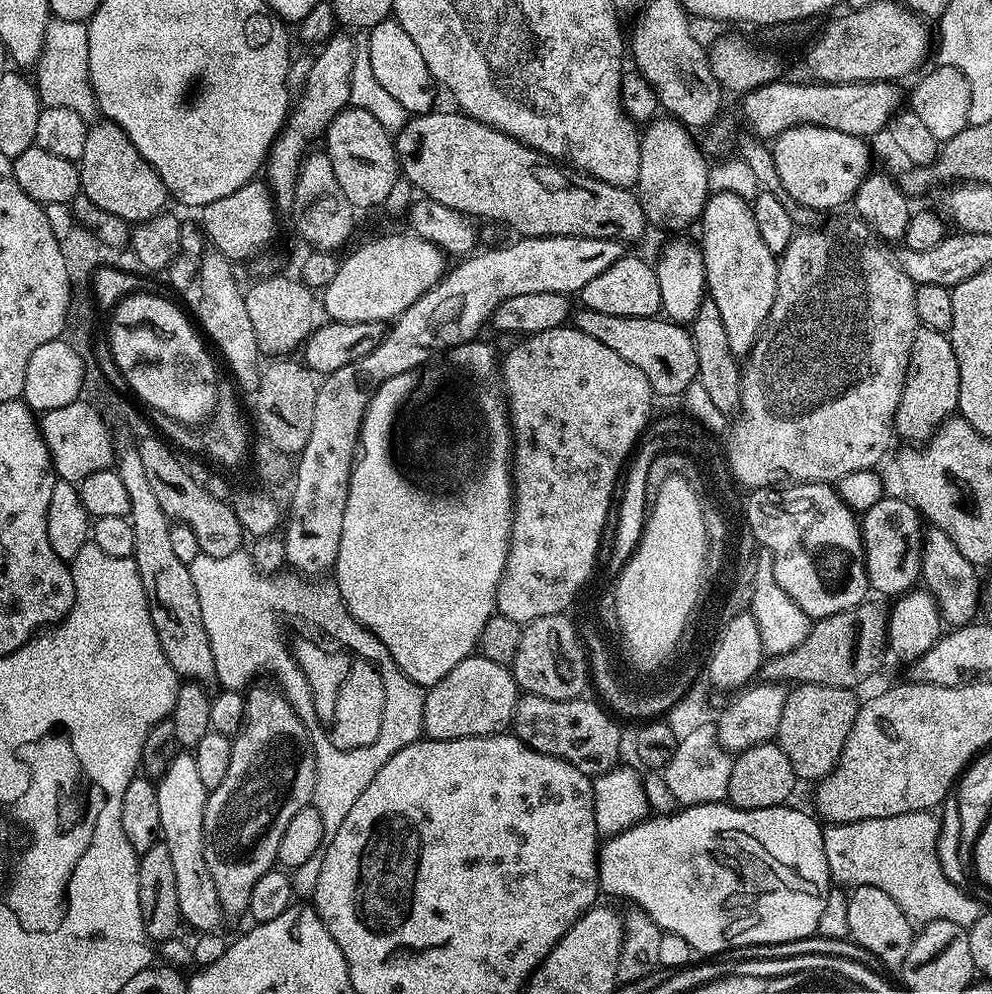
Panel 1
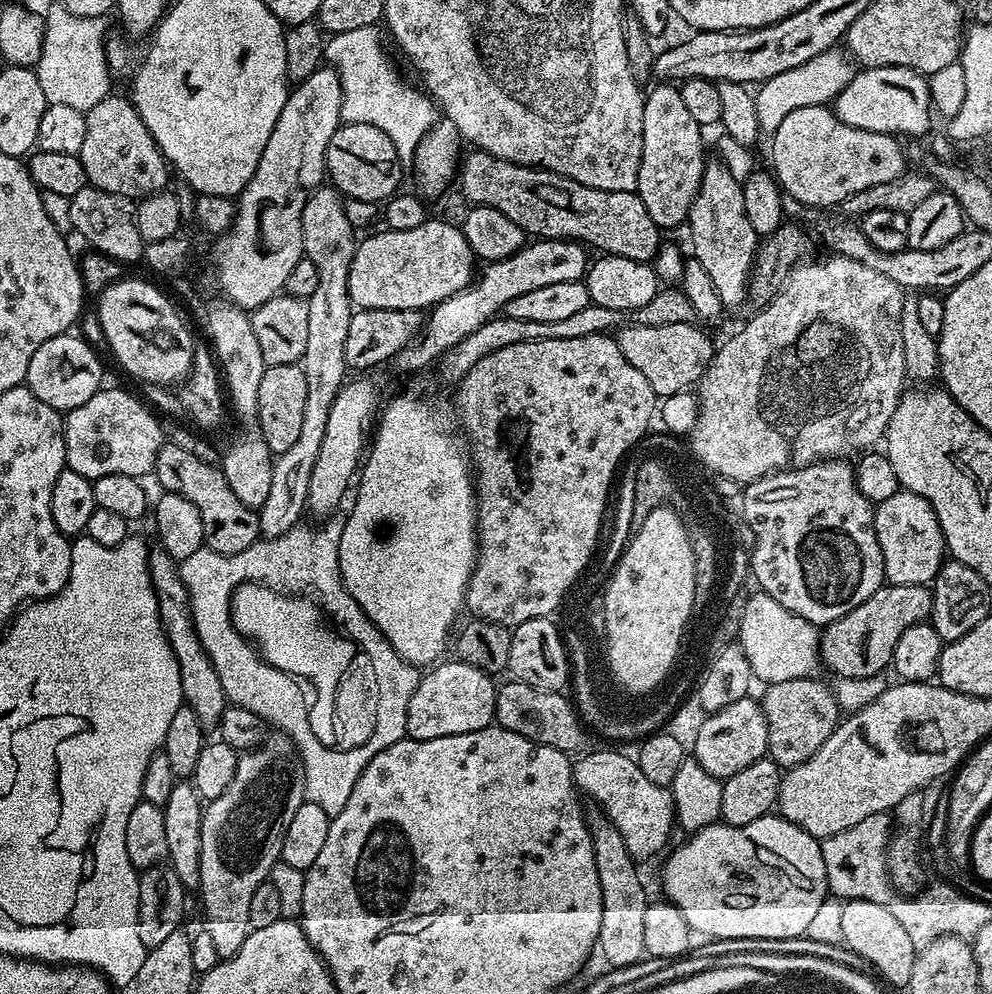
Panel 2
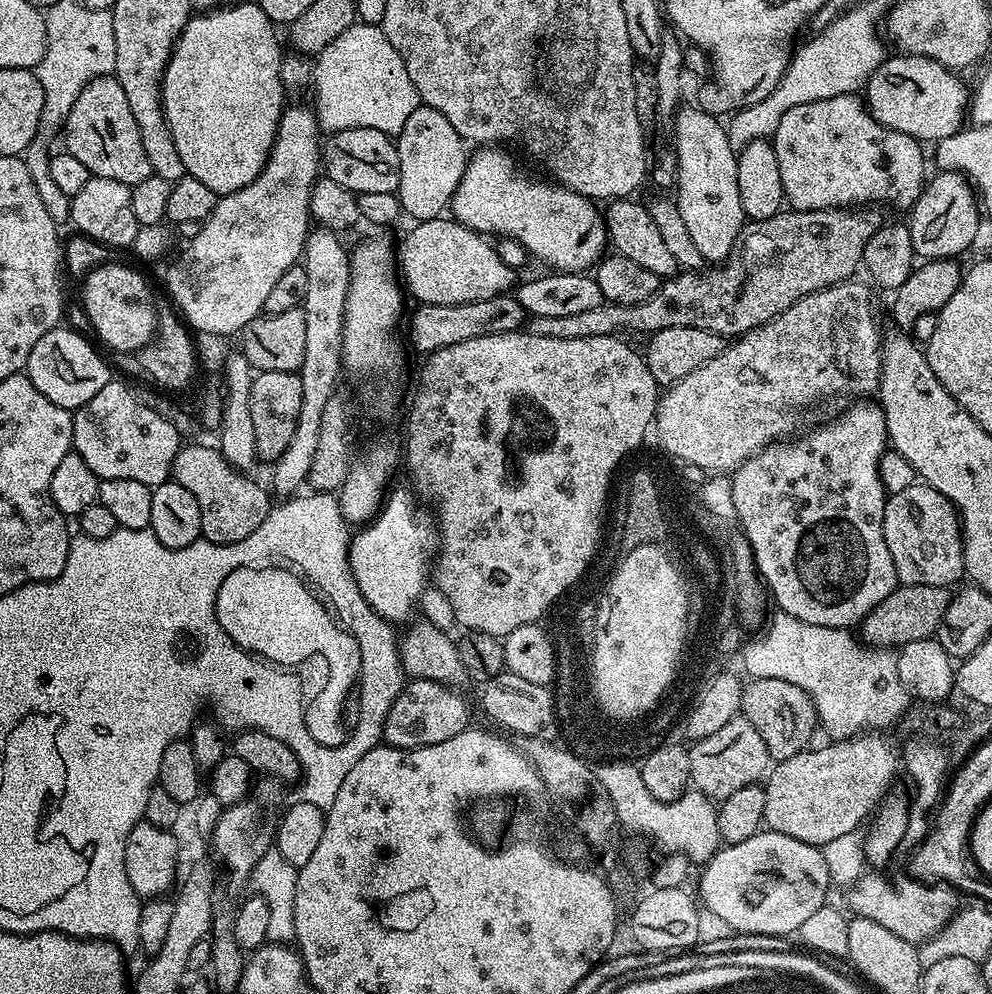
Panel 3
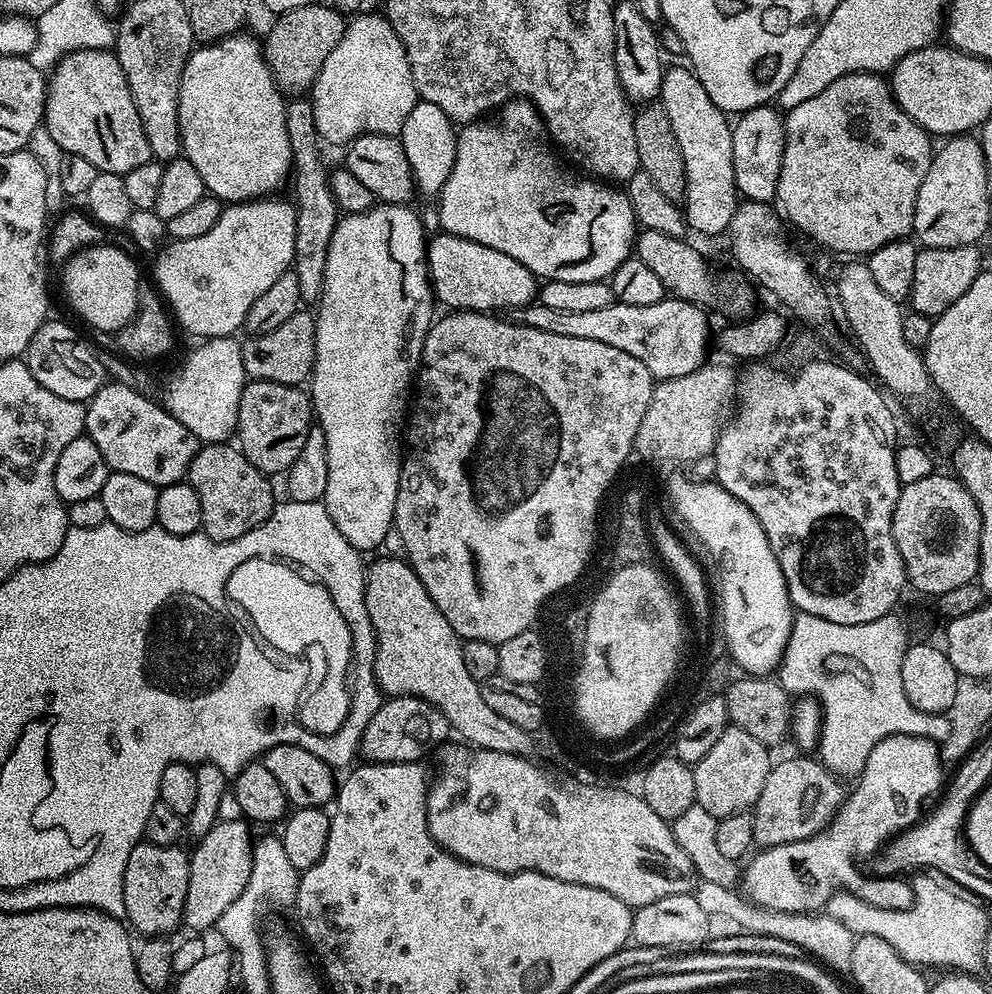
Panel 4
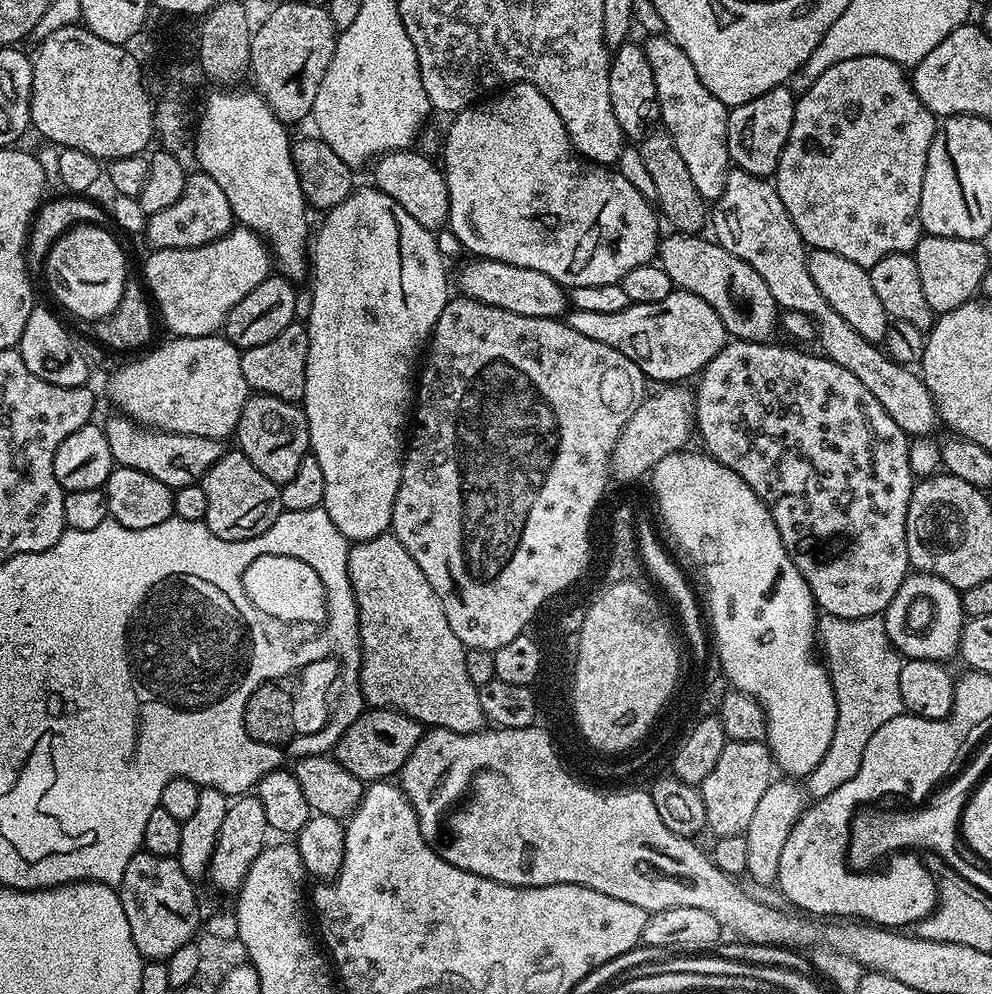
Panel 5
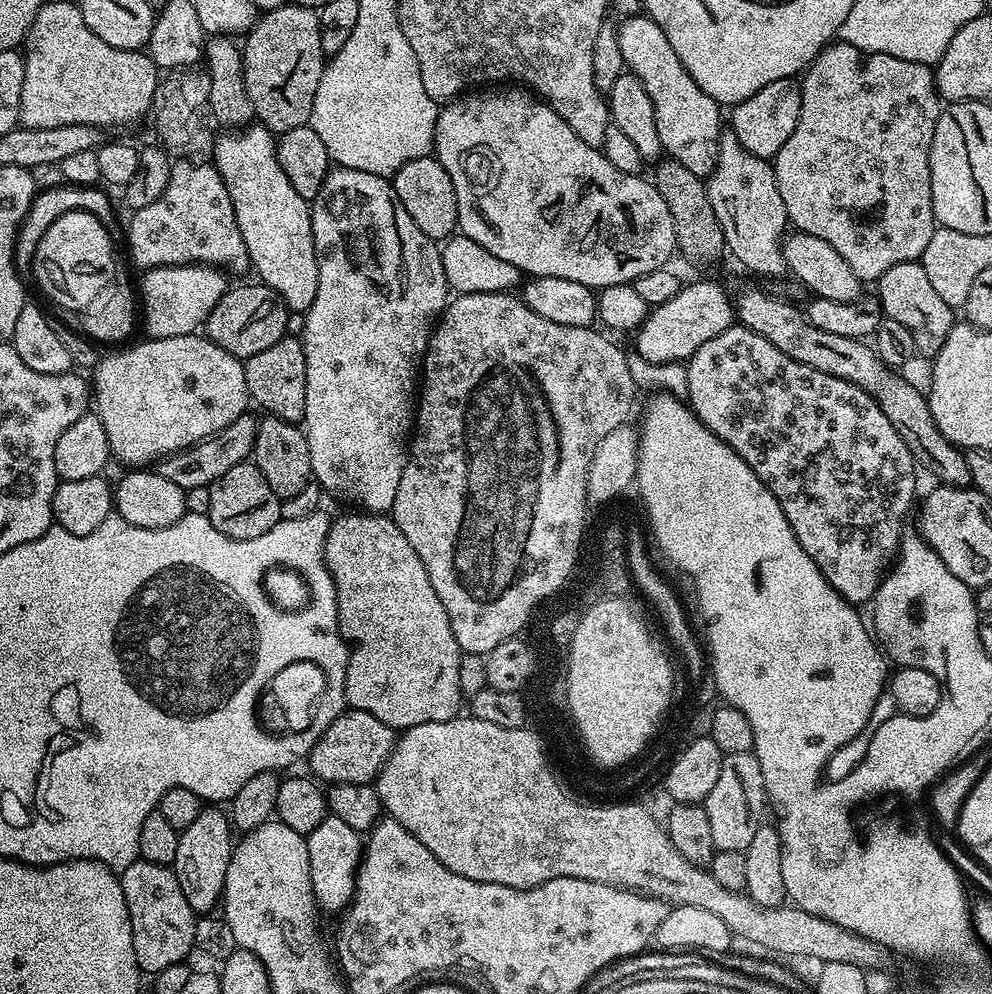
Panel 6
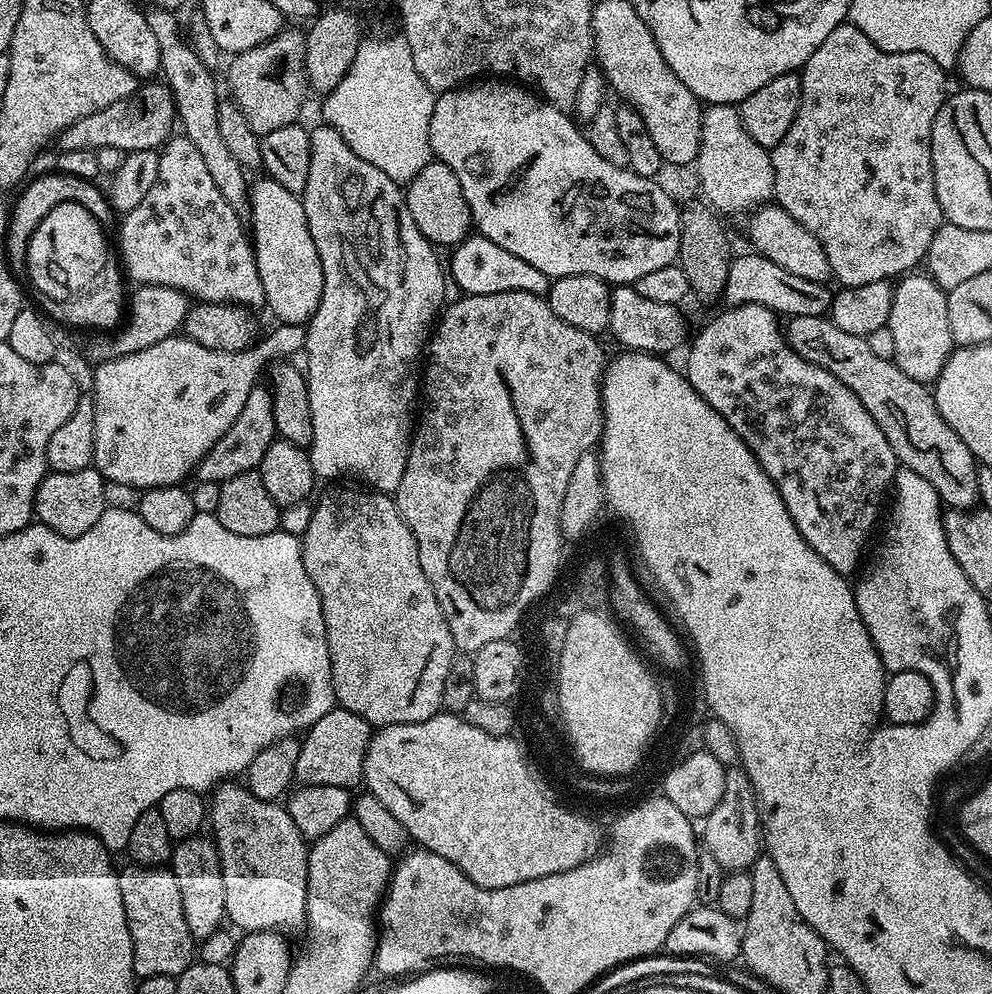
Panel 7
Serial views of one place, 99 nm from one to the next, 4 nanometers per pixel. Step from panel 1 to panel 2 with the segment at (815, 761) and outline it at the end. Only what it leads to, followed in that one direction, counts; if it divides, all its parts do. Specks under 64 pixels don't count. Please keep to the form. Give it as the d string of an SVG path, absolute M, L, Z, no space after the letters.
M796 677L790 681L769 684L763 690L762 707L768 727L768 756L775 764L779 764L781 769L787 770L806 762L806 758L810 758L822 746L822 742L830 738L830 734L842 719L842 709L836 700L835 691L831 687L827 688L820 678Z

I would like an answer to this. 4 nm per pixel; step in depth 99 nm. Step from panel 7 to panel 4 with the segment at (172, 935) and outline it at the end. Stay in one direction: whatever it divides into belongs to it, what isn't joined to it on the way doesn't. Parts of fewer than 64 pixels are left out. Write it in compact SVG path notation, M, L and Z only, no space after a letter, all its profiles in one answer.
M141 842L130 850L124 879L124 916L133 929L136 927L141 932L141 937L167 937L176 927L181 927L186 906L186 886L190 882L190 856L182 849L175 844L156 846Z

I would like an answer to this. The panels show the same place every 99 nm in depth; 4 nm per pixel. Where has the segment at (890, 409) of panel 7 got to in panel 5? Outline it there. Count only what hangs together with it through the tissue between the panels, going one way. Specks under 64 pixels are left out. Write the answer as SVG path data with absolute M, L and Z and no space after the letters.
M673 231L672 236L665 235L658 249L658 263L670 274L673 285L681 292L698 294L710 306L714 306L714 314L722 318L722 326L729 337L737 340L768 342L778 332L782 315L779 304L774 302L774 294L770 294L766 282L762 282L762 274L750 266L750 262L742 262L738 254L730 254L715 239L703 240L703 235L688 235Z

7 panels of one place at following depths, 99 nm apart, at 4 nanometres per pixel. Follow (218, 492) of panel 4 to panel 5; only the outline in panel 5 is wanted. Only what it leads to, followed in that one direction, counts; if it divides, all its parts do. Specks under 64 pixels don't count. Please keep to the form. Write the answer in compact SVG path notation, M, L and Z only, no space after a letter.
M239 450L225 451L224 455L206 470L202 481L206 494L206 514L204 524L218 538L223 540L245 540L261 536L284 511L280 497L281 485L270 482L250 458Z

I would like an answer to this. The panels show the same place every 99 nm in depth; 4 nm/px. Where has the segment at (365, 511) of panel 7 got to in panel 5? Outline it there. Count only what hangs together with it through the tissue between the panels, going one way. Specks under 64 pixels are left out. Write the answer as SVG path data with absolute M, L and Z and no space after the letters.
M385 534L378 538L370 538L353 543L348 550L348 573L356 599L356 609L360 615L360 692L364 696L364 703L368 708L393 708L396 712L405 712L410 718L414 718L428 728L445 728L455 732L479 732L485 727L486 721L482 714L482 702L478 702L478 688L474 682L470 682L470 674L466 674L466 649L464 643L450 630L450 622L446 622L446 614L442 614L442 602L438 602L438 594L434 594L434 586L426 582L426 574L414 558L398 542L398 538L391 534Z

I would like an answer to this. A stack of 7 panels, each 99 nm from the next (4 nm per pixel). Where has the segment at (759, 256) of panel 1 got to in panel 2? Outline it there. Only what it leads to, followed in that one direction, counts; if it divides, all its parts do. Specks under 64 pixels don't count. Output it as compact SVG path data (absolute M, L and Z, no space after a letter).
M708 162L704 165L702 182L692 203L686 221L686 229L692 235L694 258L702 262L718 298L725 306L740 304L749 299L748 282L758 256L758 237L750 218L746 218L746 202L742 202L742 181L734 178L730 170L721 162Z

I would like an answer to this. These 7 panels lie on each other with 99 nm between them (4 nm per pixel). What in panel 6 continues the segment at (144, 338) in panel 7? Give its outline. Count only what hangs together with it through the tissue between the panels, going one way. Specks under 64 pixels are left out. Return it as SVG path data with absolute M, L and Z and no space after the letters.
M164 264L161 268L149 268L138 283L138 300L142 305L142 328L153 340L193 335L203 325L204 319L218 306L218 298L230 287L229 277L219 267L210 264Z

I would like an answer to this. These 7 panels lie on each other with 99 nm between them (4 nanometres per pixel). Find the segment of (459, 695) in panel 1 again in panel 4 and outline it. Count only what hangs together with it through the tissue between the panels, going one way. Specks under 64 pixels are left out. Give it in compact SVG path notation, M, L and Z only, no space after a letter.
M394 696L385 699L374 718L370 718L360 739L359 755L374 764L415 764L423 761L427 752L435 753L449 739L448 732L450 733L450 725L446 714L442 714L442 710L438 710L430 702L413 696Z

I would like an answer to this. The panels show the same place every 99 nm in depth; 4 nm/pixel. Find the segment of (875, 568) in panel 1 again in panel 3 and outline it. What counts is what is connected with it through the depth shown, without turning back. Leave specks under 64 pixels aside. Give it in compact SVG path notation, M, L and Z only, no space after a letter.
M914 482L906 490L891 493L884 502L882 534L900 584L952 586L964 571L964 537L960 534L960 516L938 490L923 482Z

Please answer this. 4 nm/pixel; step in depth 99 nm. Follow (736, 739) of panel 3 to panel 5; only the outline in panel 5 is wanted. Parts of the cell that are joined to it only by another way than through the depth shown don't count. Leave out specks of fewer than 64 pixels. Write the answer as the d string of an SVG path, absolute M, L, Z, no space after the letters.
M728 740L724 745L722 754L718 757L718 763L714 765L714 770L710 770L710 774L706 774L706 778L700 783L699 790L702 794L702 802L706 806L706 828L710 833L713 832L713 837L719 838L721 836L743 836L744 831L750 826L752 815L754 810L758 806L758 801L762 799L762 794L766 794L766 790L772 785L774 779L774 753L768 748L767 743L764 742L738 742L737 740Z

